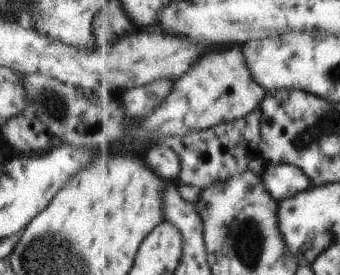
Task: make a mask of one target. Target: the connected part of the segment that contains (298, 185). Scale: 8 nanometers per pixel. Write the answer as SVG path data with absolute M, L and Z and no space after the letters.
M274 163L268 165L264 178L264 185L268 186L268 193L272 193L272 197L276 201L284 201L290 197L296 197L299 193L304 193L314 185L309 175L304 173L297 165L289 163Z

